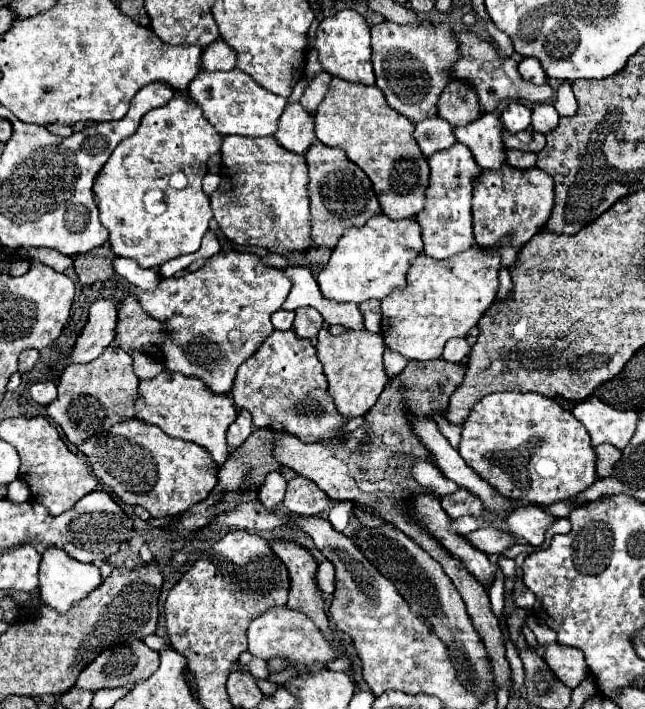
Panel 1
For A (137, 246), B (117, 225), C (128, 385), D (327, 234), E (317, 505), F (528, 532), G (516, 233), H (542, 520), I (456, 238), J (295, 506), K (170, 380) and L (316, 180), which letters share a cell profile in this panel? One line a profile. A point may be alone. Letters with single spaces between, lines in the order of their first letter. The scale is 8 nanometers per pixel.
A B
C
D L
E J
F H
G
I
K

